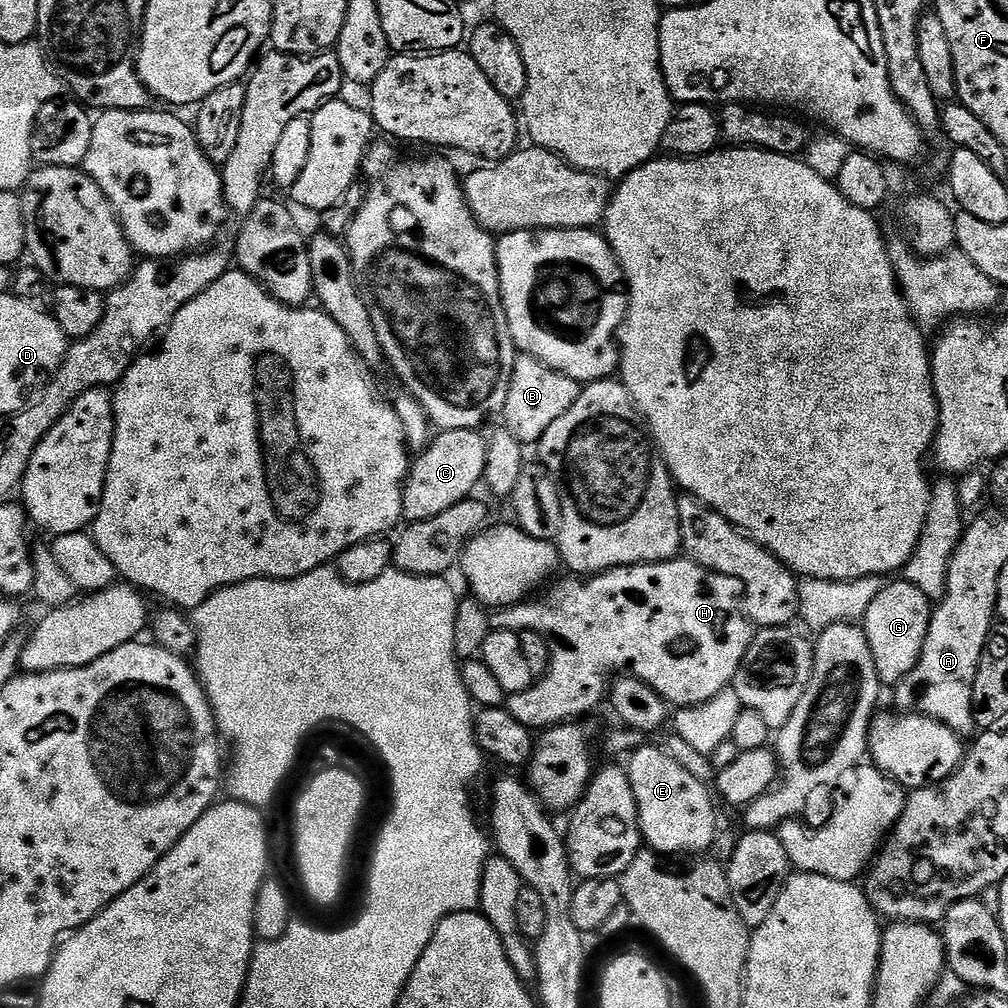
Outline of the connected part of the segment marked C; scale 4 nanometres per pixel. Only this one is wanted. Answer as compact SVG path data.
M474 428L462 430L444 430L433 435L429 445L411 461L408 479L404 481L404 497L402 498L403 519L417 524L426 518L438 518L450 506L458 506L458 502L469 499L476 487L481 487L488 457L488 440L480 437L481 433Z

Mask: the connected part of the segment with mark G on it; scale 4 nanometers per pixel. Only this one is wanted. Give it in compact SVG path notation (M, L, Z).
M903 578L896 579L883 585L862 619L864 633L870 642L870 654L874 654L874 670L878 670L878 678L884 686L895 686L918 666L934 607L933 601L928 600L918 586Z

